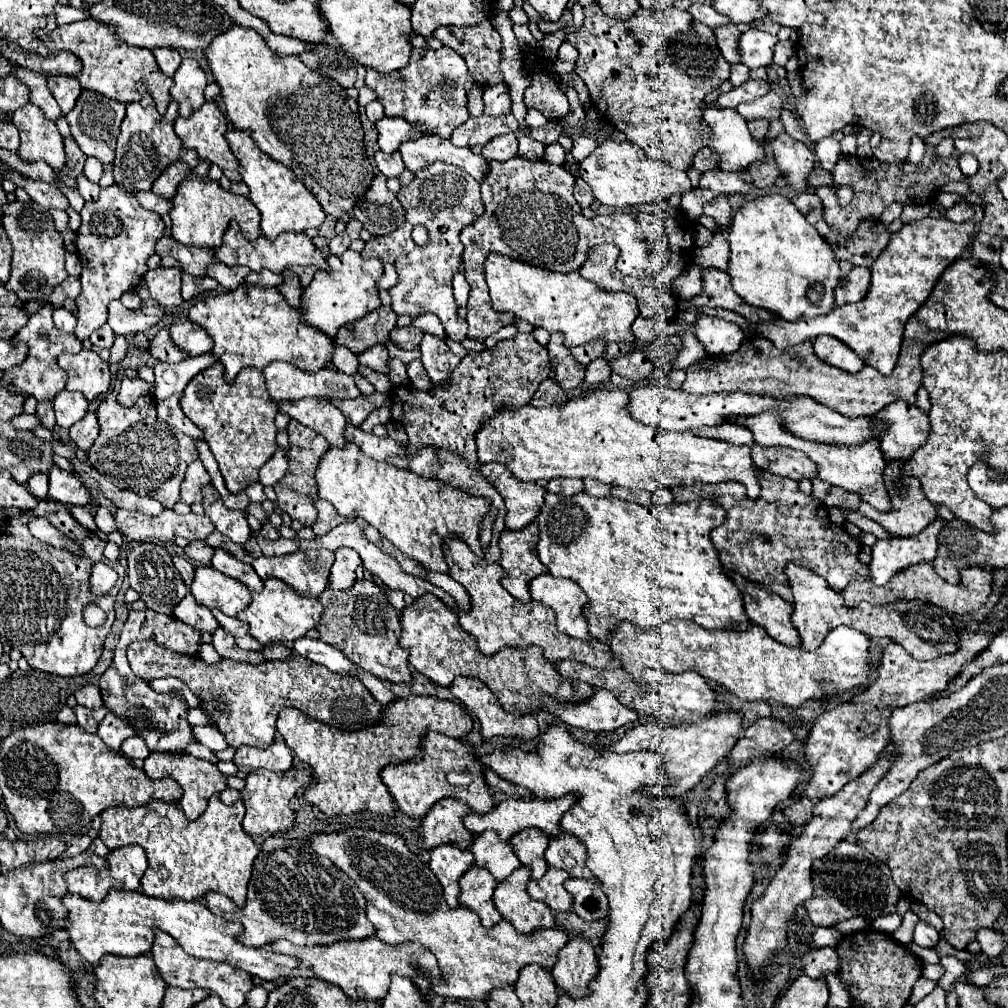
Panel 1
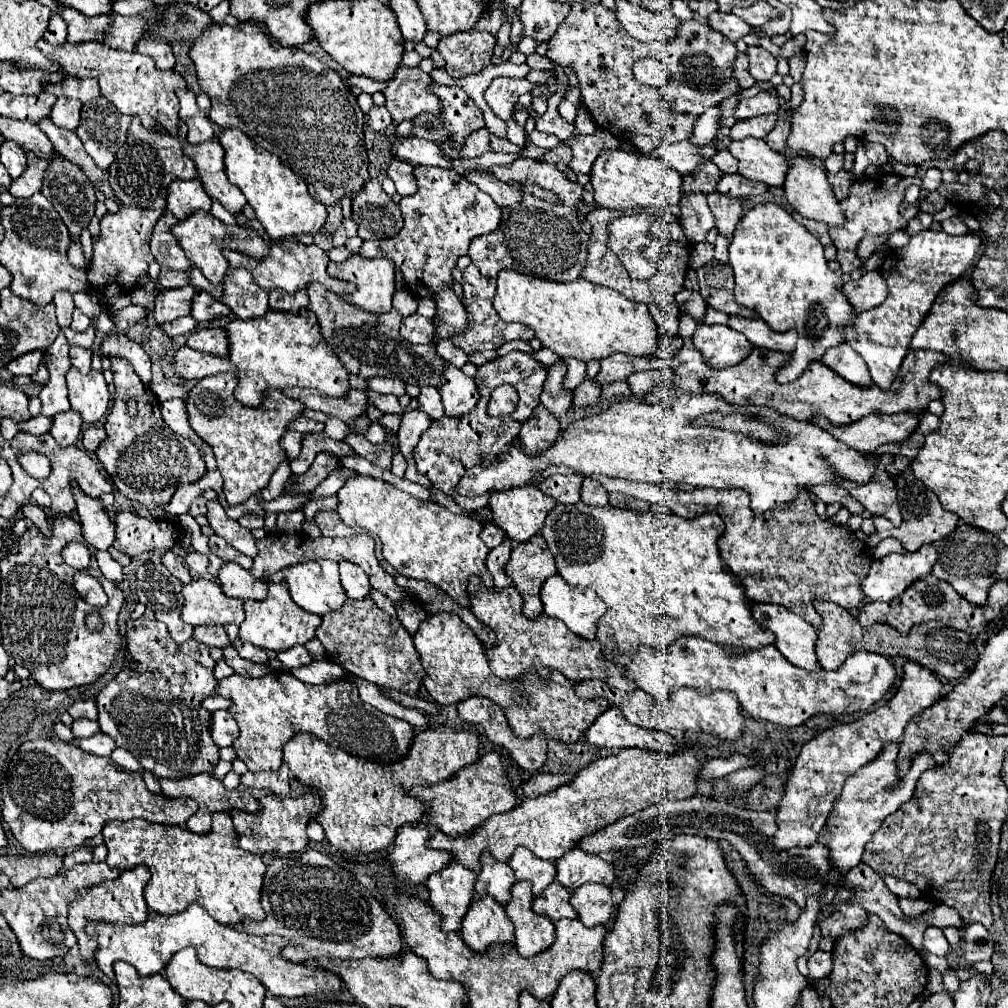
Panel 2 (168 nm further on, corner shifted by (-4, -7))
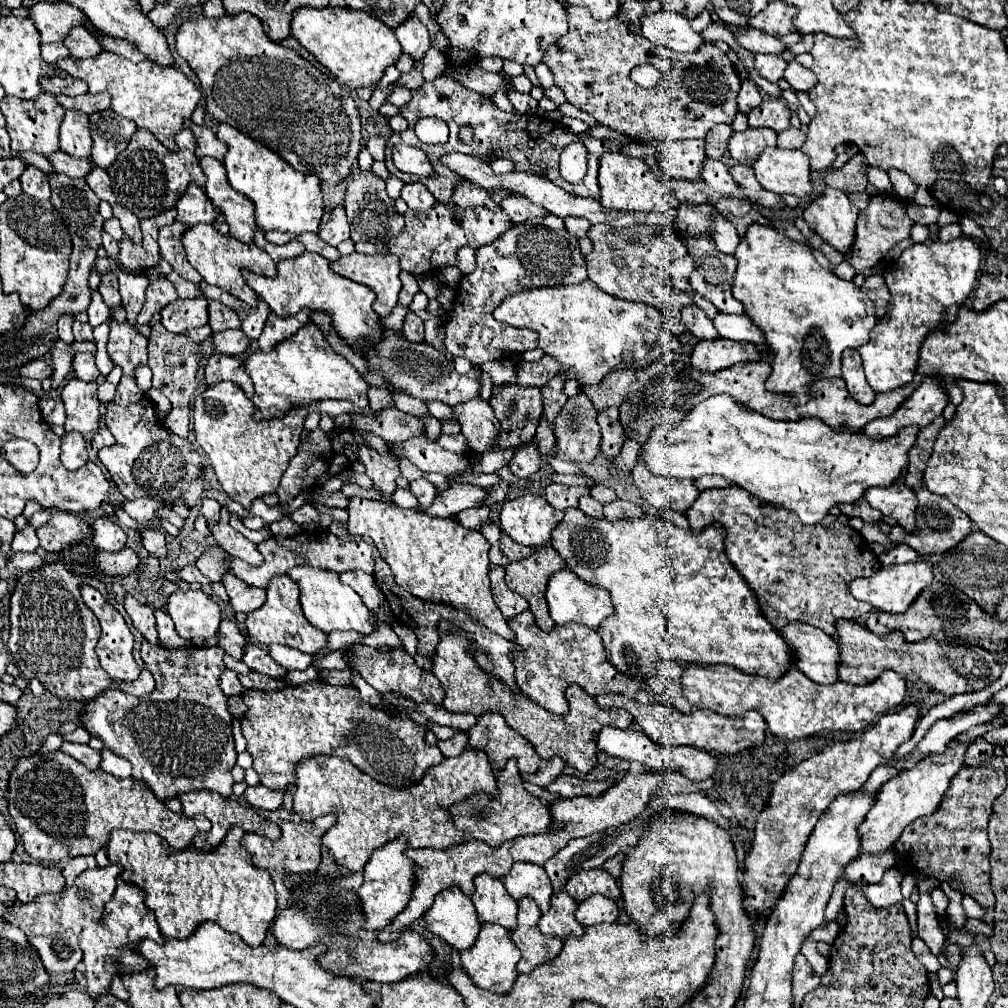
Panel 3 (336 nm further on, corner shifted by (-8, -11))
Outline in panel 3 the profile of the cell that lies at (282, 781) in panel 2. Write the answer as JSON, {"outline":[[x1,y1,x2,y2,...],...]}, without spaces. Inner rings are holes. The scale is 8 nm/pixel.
{"outline":[[256,785,256,787,248,787,244,793,244,799,250,803,250,807,254,809,262,809,262,811,274,811,282,805,282,797,284,793,280,791,272,791,264,785]]}

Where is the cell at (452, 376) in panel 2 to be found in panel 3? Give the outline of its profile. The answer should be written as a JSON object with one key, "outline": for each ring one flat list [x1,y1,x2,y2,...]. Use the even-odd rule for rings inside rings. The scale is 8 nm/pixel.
{"outline":[[480,397,452,407,454,415,462,425,462,435,466,435,470,449,476,453,486,453,494,449,494,441,500,433,500,423,492,413,492,407]]}

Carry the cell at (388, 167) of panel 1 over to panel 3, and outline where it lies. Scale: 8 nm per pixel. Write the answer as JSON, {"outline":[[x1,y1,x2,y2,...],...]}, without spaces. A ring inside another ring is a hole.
{"outline":[[422,183,404,185,400,197,406,201,406,205,412,211,426,211,426,209,432,209,436,205,436,199,426,191,426,187]]}

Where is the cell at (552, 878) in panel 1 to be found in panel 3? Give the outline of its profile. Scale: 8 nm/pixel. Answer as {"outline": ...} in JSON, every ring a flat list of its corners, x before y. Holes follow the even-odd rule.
{"outline":[[566,891,554,893,548,913,544,913,538,921,538,929,544,935,560,937,560,939,582,937,584,927,574,919,576,907,578,907,578,903]]}

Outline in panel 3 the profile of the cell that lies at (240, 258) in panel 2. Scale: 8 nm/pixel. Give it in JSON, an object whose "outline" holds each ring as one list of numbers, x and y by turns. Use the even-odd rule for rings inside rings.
{"outline":[[306,251,296,259,280,261,276,279,260,277,250,271,244,271,244,279,248,287,254,289,256,295,262,297,268,303,268,307,280,317,296,315,300,309,322,311,332,315,332,327,338,333,338,337,342,337,346,343,372,349,382,341,384,331,380,325,380,317,372,309,374,291,368,289,366,285,350,281,342,275,336,275,322,255]]}

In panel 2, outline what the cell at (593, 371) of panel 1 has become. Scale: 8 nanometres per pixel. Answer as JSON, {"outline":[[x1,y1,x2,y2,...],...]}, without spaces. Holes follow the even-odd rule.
{"outline":[[586,379,582,381,576,389,574,389,574,407,582,407,582,405,594,405,600,397,602,385,594,379]]}

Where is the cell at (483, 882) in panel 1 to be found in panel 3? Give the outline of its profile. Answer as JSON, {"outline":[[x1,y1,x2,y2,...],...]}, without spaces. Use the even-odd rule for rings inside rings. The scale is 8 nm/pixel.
{"outline":[[484,923,476,943,470,949,460,953,460,963,462,963,464,971,468,973,468,977,480,989,486,989,486,991,492,991,498,995,506,995,508,991,512,991,512,985,518,977,518,971,516,971,518,961,520,961,520,951,512,943,510,933,504,931,504,927,496,927,492,923]]}

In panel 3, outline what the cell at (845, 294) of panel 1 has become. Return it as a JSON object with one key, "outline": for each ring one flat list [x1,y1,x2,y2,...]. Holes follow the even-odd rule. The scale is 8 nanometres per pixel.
{"outline":[[870,275,870,277,866,277,866,283,862,285,862,291,874,301,876,315,884,317,888,301,890,301,890,291,888,291,888,287,884,283,884,277,882,275]]}

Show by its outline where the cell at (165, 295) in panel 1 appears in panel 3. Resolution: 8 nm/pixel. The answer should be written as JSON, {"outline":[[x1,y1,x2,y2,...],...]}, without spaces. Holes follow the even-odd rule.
{"outline":[[204,297,194,299,176,299,164,307,162,325,176,335,186,333,188,329,202,327,208,323,208,301]]}

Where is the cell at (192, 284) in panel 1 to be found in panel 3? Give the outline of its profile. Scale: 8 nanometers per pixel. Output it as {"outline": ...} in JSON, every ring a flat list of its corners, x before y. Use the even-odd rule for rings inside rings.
{"outline":[[208,301,208,303,210,303,208,305,208,311,210,311,208,325,212,327,214,333,224,331,224,329,240,329,240,319,232,309,228,309,226,305,218,301]]}

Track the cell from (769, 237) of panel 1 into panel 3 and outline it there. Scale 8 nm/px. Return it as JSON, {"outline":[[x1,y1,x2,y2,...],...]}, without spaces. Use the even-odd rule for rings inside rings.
{"outline":[[752,225,736,249,738,269,732,293,744,305,744,313,764,333,764,345,770,349,772,373,766,389,778,395,790,395,794,405,812,399,810,385,820,379,840,377,840,359,844,349,858,349,868,343,868,335,876,325,874,303,854,283,836,277,832,271,818,265,808,245,788,239,782,231,766,225]]}

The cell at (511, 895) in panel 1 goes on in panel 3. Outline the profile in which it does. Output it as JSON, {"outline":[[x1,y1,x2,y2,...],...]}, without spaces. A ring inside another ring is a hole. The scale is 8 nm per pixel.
{"outline":[[522,899,518,903,518,927,510,935,514,945,522,953,518,973,530,973,534,967,552,961,564,947,562,939,540,933,538,929,540,915,542,913,532,899]]}

